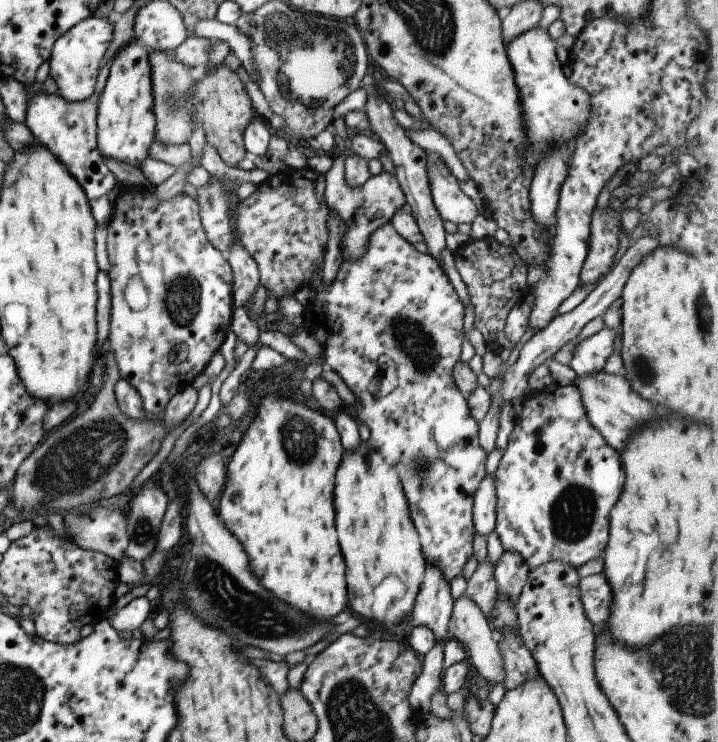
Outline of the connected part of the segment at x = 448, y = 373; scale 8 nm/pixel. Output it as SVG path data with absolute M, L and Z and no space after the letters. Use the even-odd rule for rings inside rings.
M391 222L383 224L372 236L368 242L368 250L358 258L358 260L343 260L340 264L340 269L334 282L330 286L324 286L316 292L316 296L312 300L308 300L308 304L304 306L304 324L311 331L316 340L323 346L323 359L326 363L326 368L334 370L340 375L340 378L346 383L354 394L354 404L350 407L351 413L360 424L366 424L370 429L370 440L366 442L368 448L376 450L378 454L384 456L384 460L388 464L394 466L400 482L402 482L406 500L408 500L408 508L414 526L419 534L420 544L422 546L422 554L425 562L434 564L442 576L451 582L458 574L462 574L468 558L473 554L473 540L475 536L474 530L474 493L478 490L478 486L486 476L486 458L487 454L482 450L479 441L479 426L478 421L468 408L468 400L462 396L462 392L458 390L456 382L454 382L453 372L456 364L460 361L460 350L462 350L462 341L466 334L464 332L464 306L456 290L452 286L448 275L444 271L441 263L436 258L432 258L429 254L419 252L413 244L408 240L404 240ZM388 364L394 364L394 372L396 372L396 388L386 394L380 396L378 389L382 381L383 373L388 368Z

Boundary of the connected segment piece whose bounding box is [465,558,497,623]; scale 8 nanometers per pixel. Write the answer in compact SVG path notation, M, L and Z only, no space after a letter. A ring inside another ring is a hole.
M486 558L486 562L478 565L478 568L467 580L465 594L468 598L474 600L474 604L481 608L482 614L485 614L487 621L490 623L490 614L496 602L497 584L494 576L495 567L490 564L490 560Z

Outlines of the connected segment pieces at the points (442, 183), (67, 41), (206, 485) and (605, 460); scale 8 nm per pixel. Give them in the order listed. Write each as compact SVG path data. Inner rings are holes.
M436 153L427 154L427 175L434 206L442 220L470 224L480 213L474 201L461 189L461 182Z
M89 16L75 24L68 32L65 32L55 43L50 52L50 74L57 87L57 95L72 102L82 102L96 92L96 82L102 58L107 58L108 46L112 42L114 26L106 18Z
M216 453L202 458L197 466L196 482L210 502L216 502L220 498L225 485L226 469L222 456Z
M574 382L568 386L553 384L551 387L544 388L541 391L534 390L530 394L525 394L524 398L522 416L514 425L514 430L509 436L503 458L501 458L500 464L494 473L497 500L495 530L498 532L498 538L502 542L503 550L518 552L526 560L526 564L530 566L529 570L534 570L534 568L538 568L538 566L542 566L546 562L552 562L552 560L558 560L558 562L570 564L574 568L580 568L582 564L590 562L592 558L603 558L606 552L610 536L609 516L614 505L620 499L622 488L624 488L624 480L626 480L624 478L624 468L622 468L622 462L620 462L620 454L604 440L602 433L598 432L588 420L582 396L580 396Z

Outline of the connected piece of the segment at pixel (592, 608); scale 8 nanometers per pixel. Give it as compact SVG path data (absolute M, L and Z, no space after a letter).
M604 572L591 574L580 579L580 602L585 618L600 626L610 614L610 584Z

